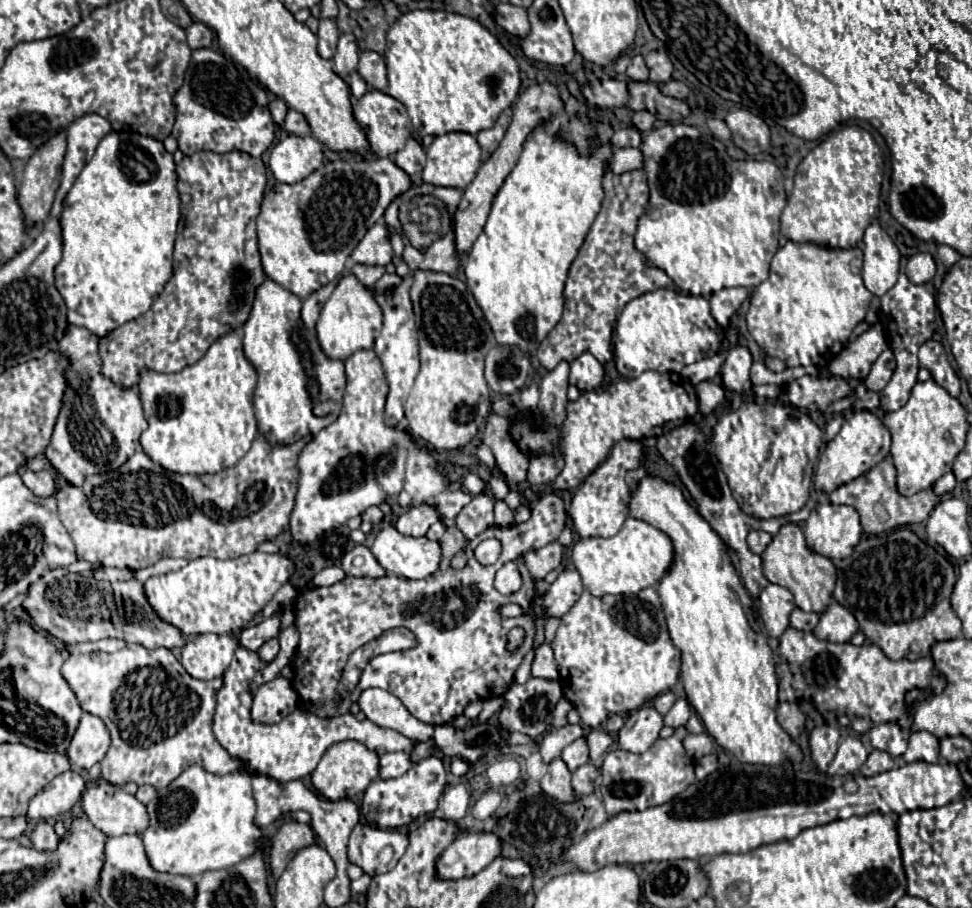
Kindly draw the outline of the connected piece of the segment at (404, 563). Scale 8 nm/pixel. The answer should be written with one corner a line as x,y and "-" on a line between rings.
385,526
377,534
371,552
389,574
413,580
431,576
441,560
439,542
405,536
395,526

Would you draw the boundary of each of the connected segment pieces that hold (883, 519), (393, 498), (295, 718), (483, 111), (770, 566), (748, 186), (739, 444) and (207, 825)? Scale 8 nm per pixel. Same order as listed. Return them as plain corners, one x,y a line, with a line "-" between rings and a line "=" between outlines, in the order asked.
887,456
883,462
879,462
877,466
873,466
865,474
861,474
855,480
835,488
829,494
831,504
849,504
849,506
853,506
859,512
861,526
863,526
863,530
867,534
881,534
881,532
887,532
887,530
893,530
893,528
899,528
899,526
919,524
919,522
927,520
931,510
939,502
939,496
935,496
933,488
921,490
921,492
917,492
913,496
901,496
897,492
895,466
893,466
893,462
889,458
891,456
=
359,350
359,352
355,352
353,356
349,356
349,358
345,360
345,372
347,372
347,388
345,388
345,394
343,394
343,408
341,408
339,418
337,418
333,424
329,424
327,428
323,428
321,432
313,434
313,438
305,444
305,448
303,448
303,452
301,452
301,468
299,468
300,475
298,479
297,498
295,498
295,508
293,508
293,512
291,512
291,532
293,532
293,538
295,538
299,544
309,544
309,542
321,538
329,531
334,531
337,526
349,522
351,518
363,514
369,506
381,506
383,502
387,502
387,504
399,504
399,506
419,506
421,502
425,502
425,504
435,506
435,510
437,510
441,516
445,516
445,518
455,518
455,516
461,512
461,508
469,504
469,494
463,492
463,490
455,490
455,492
449,490
446,474
437,469
435,458
433,458
429,452
419,450
417,444
413,442
413,438
411,438
407,432
399,432
397,428
387,426
387,424
383,422
383,404
385,404
389,386
387,386
385,370
383,370
381,360
377,358
377,354
375,354
373,350
=
237,650
235,660
237,662
233,662
231,668
225,672
223,688
217,694
217,712
215,712
213,732
215,732
215,738
219,740
219,744
233,758
247,762
249,772
267,774
279,782
299,780
303,776
309,776
315,770
315,766
319,764
325,750
331,744
341,742
341,740
357,740
379,756
401,750
401,752
409,754
411,762
419,762
437,750
433,738
429,738
425,742
415,742
395,730
379,728
371,720
359,722
353,714
343,714
343,716
335,716
335,718
327,718
327,720
315,720
314,714
305,709
296,708
291,716
287,716
283,720
283,724
275,724
275,726
253,724
249,718
253,694
247,692
247,684
251,682
251,676
259,668
263,668
265,662
261,662
255,652
247,652
247,650
=
413,10
401,14
387,32
385,46
385,64
387,64
387,94
405,104
413,132
423,136
441,136
447,132
467,132
477,134
479,130
491,128
495,116
503,108
515,104
521,88
519,66
515,58
499,44
499,40
477,20
449,14
445,10
=
797,524
781,526
781,530
773,536
771,544
761,554
761,560
765,578
773,584
787,588
793,594
795,604
803,608
803,612
821,614
823,608
827,608
827,604
831,602
831,592
835,588
835,566
831,560
819,556
807,546
803,530
=
683,122
649,132
643,138
641,152
649,184
649,206
657,208
657,218
643,214
635,232
635,248
645,256
645,262
663,270
679,290
703,298
721,288
751,288
767,280
771,256
779,248
779,216
787,204
779,168
765,160
733,160
727,156
723,142
=
753,400
743,402
737,410
719,416
713,426
711,442
715,446
715,456
727,476
733,498
739,508
753,518
775,518
787,516
805,506
809,500
809,492
813,488
813,466
817,464
819,446
823,440
821,428
809,418
809,414
791,404
765,404
759,406
=
189,766
179,778
175,778
167,788
161,788
155,796
155,800
151,800
147,804
147,812
151,816
151,826
141,834
143,836
143,844
145,844
145,850
147,850
147,858
151,862
151,866
157,870
157,872
169,872
169,874
183,874
183,876
201,876
205,874
207,870
221,870
221,868
229,868
249,856
253,856
259,848
259,842
263,840
263,832
261,828
255,824
255,798
253,798
253,790
251,790
251,776
249,774
243,774
243,772
229,772
229,774
211,774
207,772
205,768
201,766

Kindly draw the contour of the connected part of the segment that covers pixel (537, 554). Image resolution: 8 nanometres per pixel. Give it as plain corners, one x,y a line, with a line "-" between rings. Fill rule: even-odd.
551,542
545,548
523,554
517,562
523,562
535,580
541,580
545,578
547,572
555,570
561,564
561,556
563,556
563,546
559,542

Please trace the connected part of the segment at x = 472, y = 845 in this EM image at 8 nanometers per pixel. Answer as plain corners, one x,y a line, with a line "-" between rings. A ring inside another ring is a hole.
465,832
439,858
437,874
445,880
475,876
501,854
501,840
493,832

